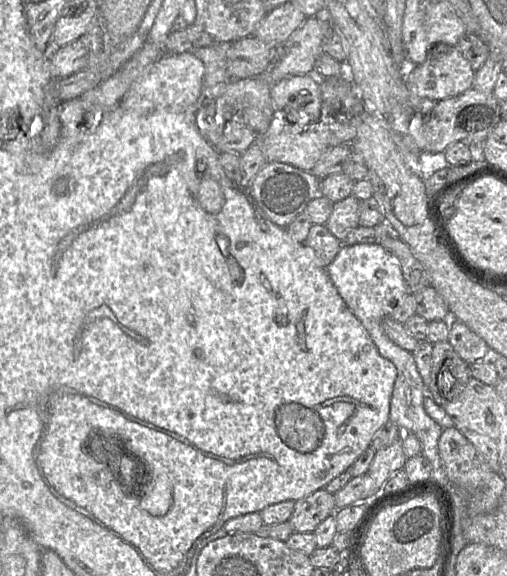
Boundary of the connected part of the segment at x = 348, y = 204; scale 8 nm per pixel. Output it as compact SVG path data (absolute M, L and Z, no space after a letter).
M349 196L333 205L332 213L325 226L340 242L359 226L360 200Z

